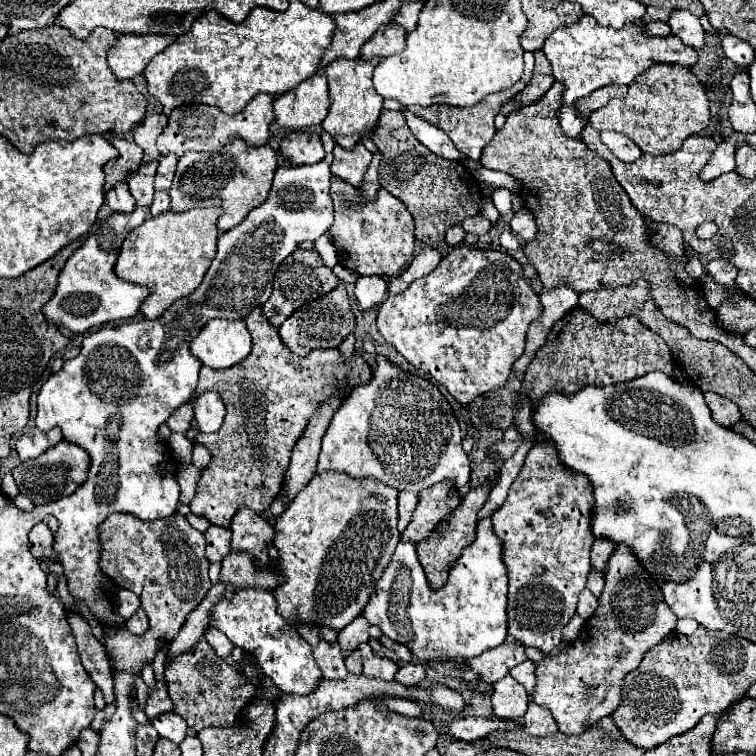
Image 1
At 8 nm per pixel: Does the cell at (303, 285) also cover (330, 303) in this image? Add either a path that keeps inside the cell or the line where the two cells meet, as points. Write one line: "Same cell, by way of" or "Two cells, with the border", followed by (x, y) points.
Two cells, with the border (278, 329), (295, 310), (313, 300), (322, 298), (331, 290), (334, 290), (340, 283)

